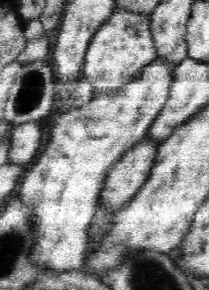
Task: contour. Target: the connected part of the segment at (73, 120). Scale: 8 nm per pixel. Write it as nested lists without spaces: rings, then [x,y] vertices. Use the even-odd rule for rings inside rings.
[[[164,55],[143,66],[138,74],[127,80],[122,87],[111,91],[100,91],[84,108],[61,113],[50,133],[46,149],[38,161],[32,164],[26,178],[19,186],[17,197],[20,197],[26,208],[32,209],[37,220],[37,246],[32,251],[32,258],[38,264],[48,264],[57,274],[78,270],[84,266],[84,255],[87,254],[87,230],[100,204],[100,192],[104,188],[111,166],[118,162],[122,155],[139,143],[149,133],[158,114],[165,108],[169,100],[170,85],[173,84],[173,64]]]

